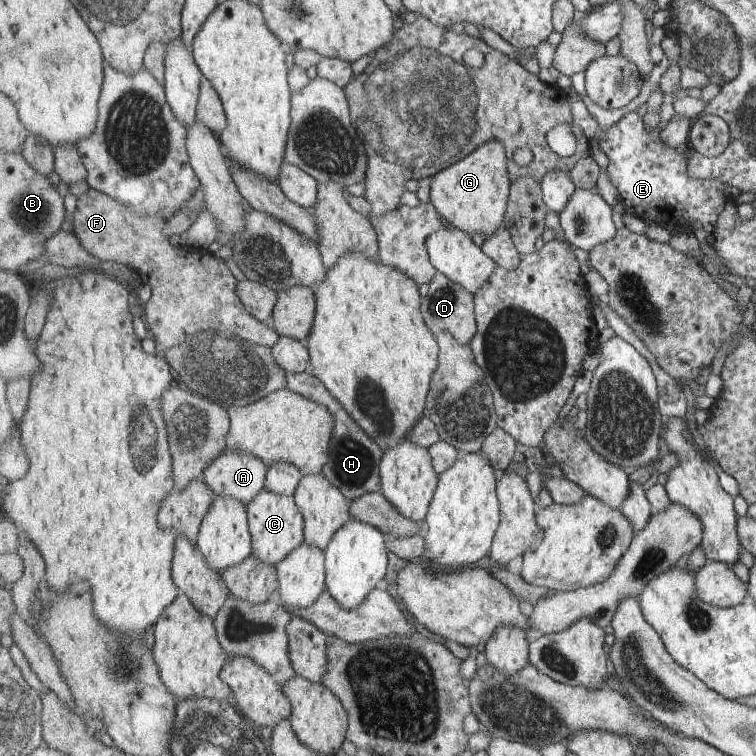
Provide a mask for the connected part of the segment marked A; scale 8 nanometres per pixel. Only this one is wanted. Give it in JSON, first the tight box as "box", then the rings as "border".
{"box":[204,450,268,506],"border":[[[225,450],[207,467],[204,481],[216,496],[237,498],[249,506],[249,502],[264,490],[268,468],[261,458],[253,454]]]}

